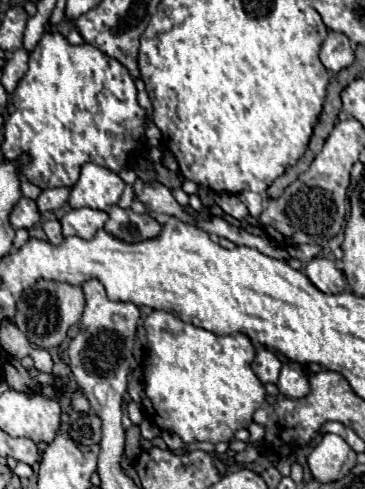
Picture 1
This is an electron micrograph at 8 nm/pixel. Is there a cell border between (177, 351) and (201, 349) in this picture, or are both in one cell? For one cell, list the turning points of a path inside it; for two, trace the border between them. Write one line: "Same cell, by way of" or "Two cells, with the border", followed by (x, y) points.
Same cell, by way of (186, 349)

